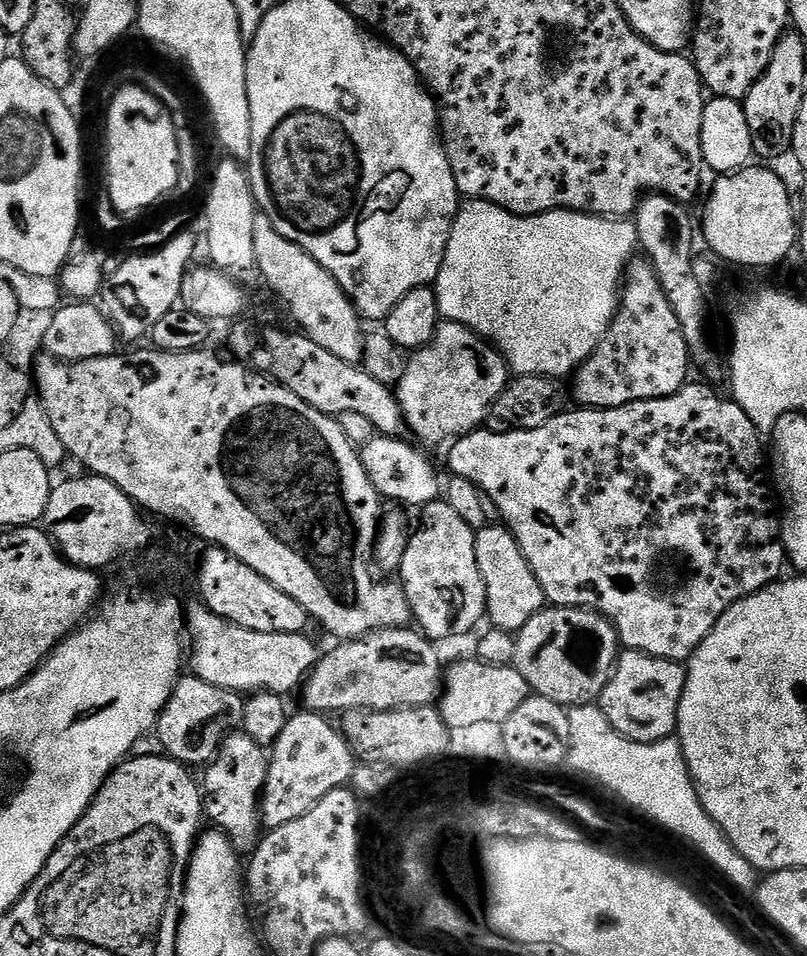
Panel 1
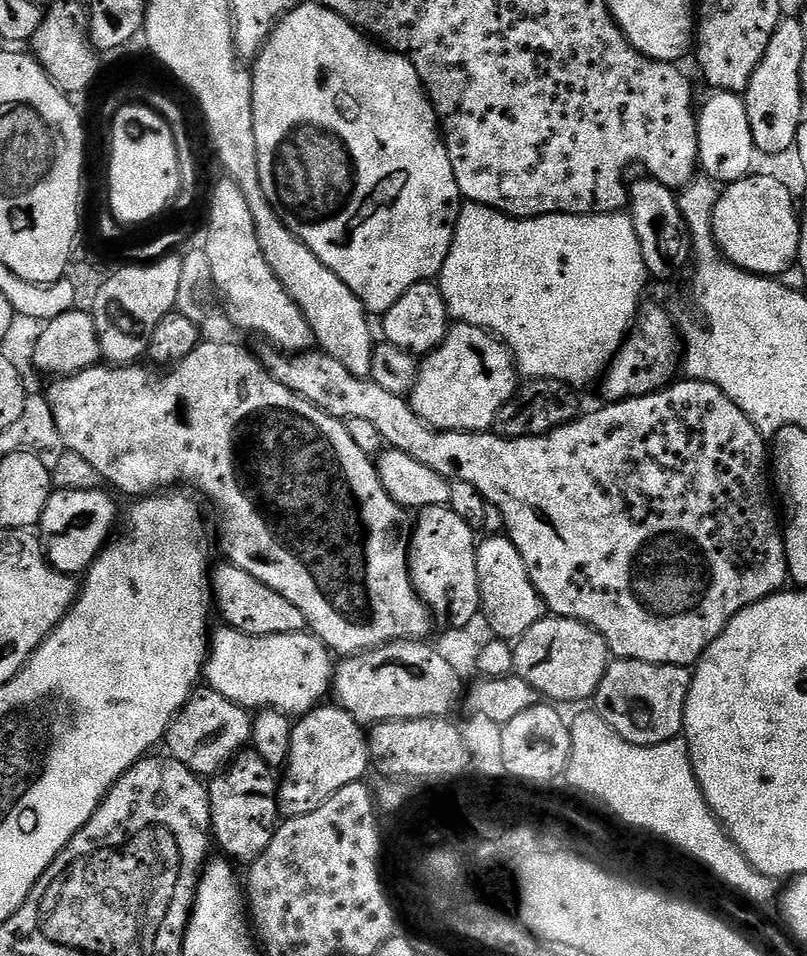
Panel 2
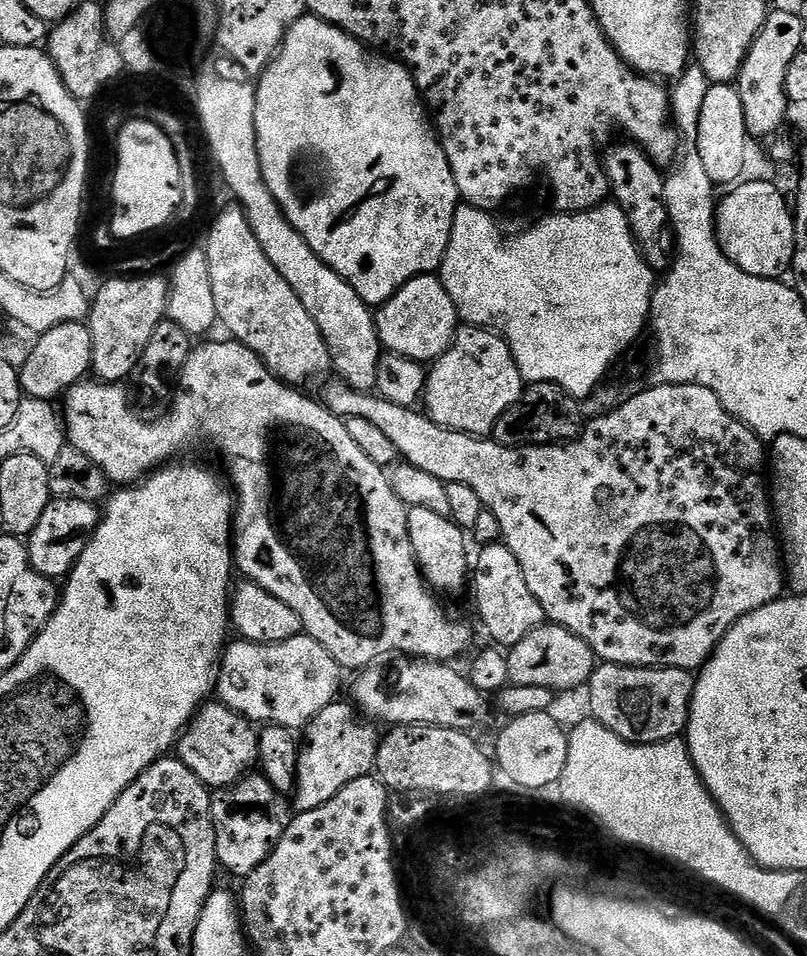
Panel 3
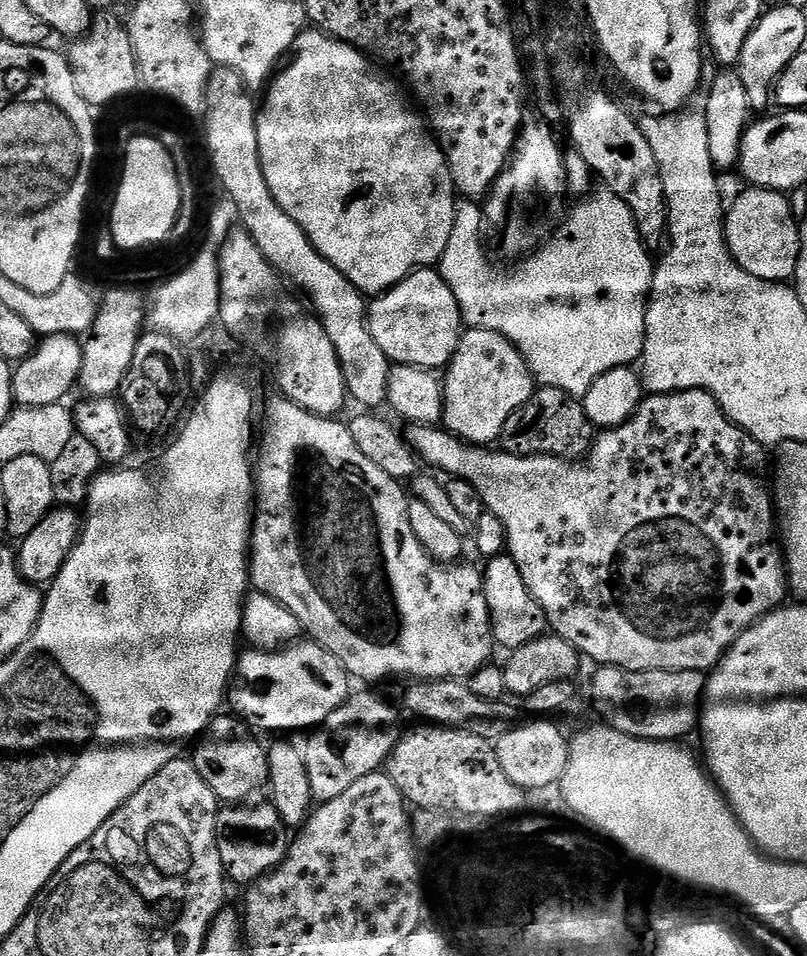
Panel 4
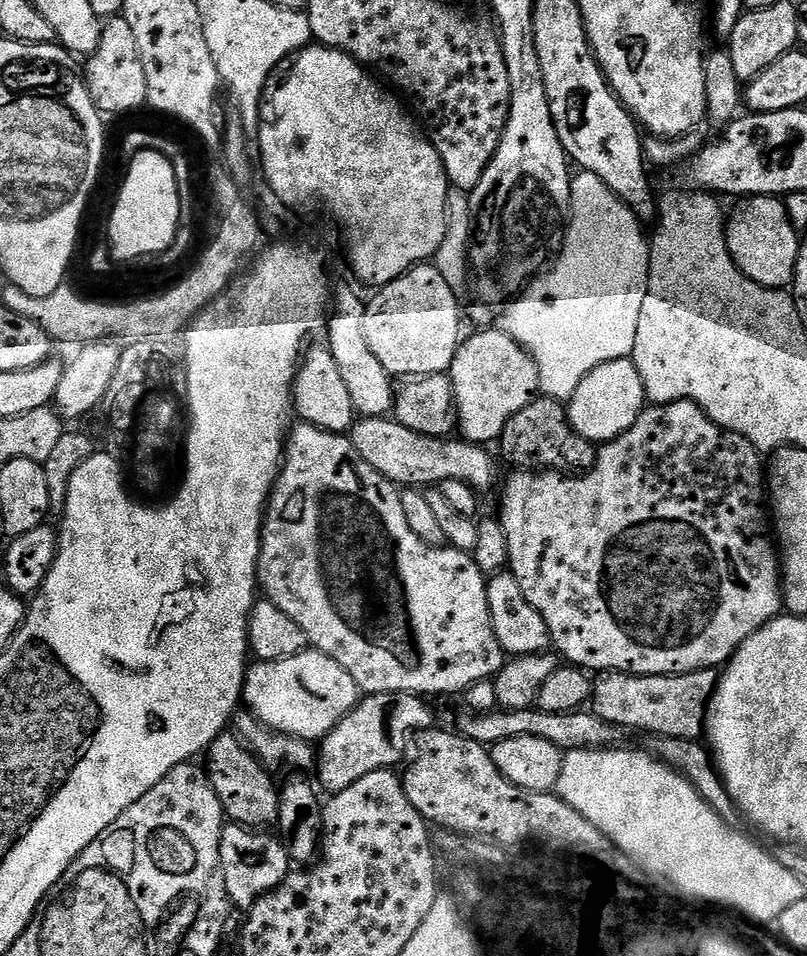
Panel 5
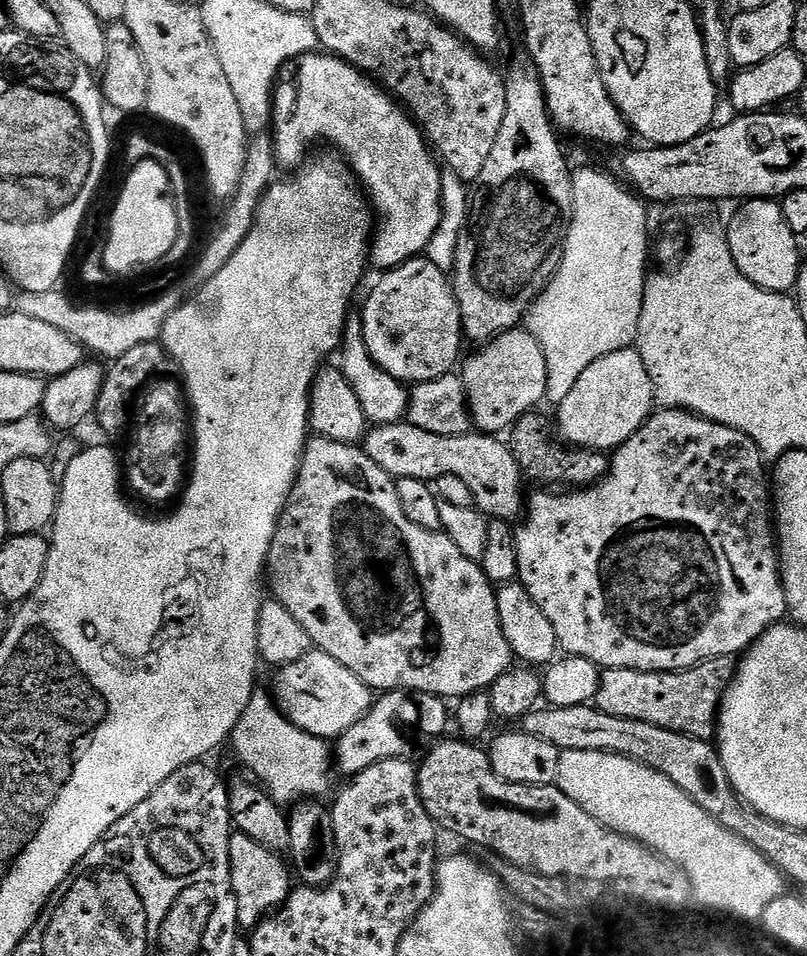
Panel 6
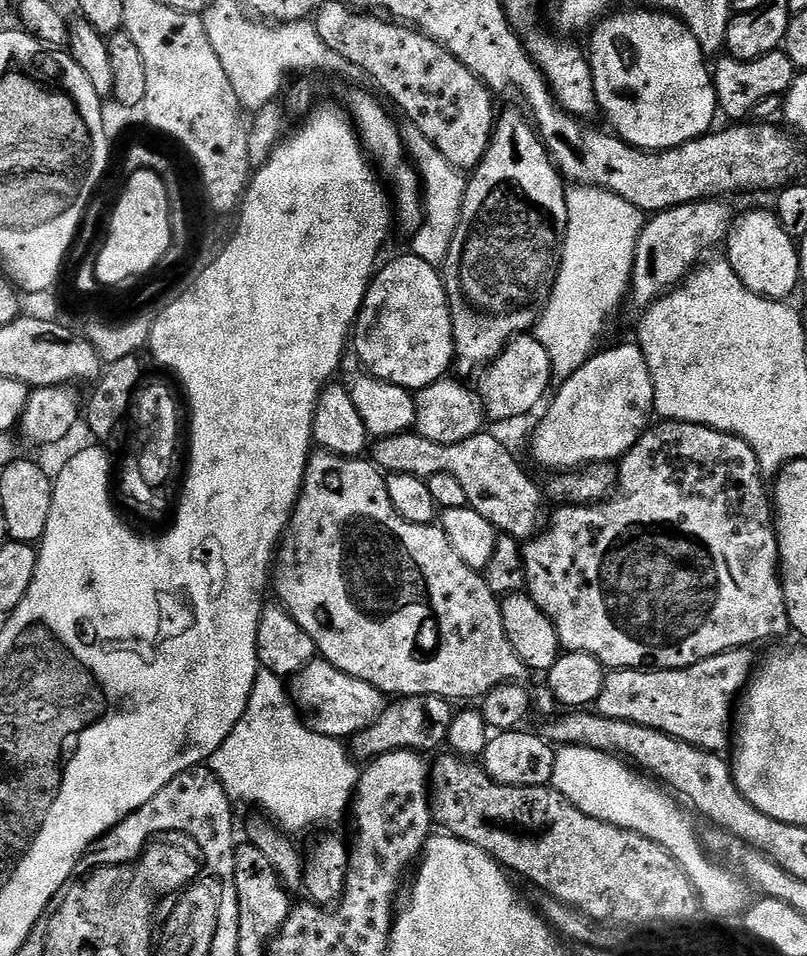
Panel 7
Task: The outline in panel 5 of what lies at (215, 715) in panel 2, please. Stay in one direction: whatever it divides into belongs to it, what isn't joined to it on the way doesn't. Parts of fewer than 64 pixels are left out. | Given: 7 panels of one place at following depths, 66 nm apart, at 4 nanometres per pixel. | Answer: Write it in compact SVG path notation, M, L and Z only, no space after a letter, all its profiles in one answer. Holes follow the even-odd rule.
M224 731L209 746L206 759L208 759L208 764L206 763L208 777L229 821L240 824L243 828L257 830L271 829L279 821L280 794L278 784L272 781L273 773L235 731Z

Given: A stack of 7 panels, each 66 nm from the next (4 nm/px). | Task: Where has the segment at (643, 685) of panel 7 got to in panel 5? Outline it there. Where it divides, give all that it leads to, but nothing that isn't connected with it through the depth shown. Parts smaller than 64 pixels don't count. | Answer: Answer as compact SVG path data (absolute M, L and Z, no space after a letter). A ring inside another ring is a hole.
M697 668L671 676L634 676L631 672L601 672L595 677L590 697L591 707L606 723L621 729L637 728L652 732L653 737L669 736L699 741L706 732L708 703L716 689L715 668Z

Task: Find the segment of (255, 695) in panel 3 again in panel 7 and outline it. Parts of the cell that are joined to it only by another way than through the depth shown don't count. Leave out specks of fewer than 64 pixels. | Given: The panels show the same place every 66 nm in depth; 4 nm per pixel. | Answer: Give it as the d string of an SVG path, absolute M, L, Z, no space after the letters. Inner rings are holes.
M323 658L311 660L303 670L291 677L290 695L293 704L303 713L315 732L337 738L351 738L369 728L380 717L386 703L384 693L379 692L370 682L362 682L338 670Z

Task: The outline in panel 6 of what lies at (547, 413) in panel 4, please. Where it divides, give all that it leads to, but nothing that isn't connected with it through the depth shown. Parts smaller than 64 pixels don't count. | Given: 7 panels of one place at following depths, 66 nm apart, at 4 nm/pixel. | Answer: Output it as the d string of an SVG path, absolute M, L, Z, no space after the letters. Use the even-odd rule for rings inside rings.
M536 415L521 416L510 429L512 453L521 473L529 481L537 480L540 486L591 486L606 475L610 463L607 455L595 450L561 446L555 439L548 440L548 424Z

